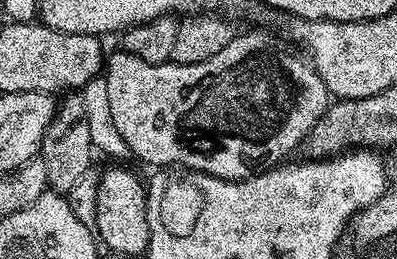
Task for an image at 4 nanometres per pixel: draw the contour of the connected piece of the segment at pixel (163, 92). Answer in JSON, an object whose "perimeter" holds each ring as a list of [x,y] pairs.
{"perimeter":[[[245,32],[242,34],[234,35],[231,42],[227,42],[227,46],[223,46],[223,50],[219,50],[219,54],[214,54],[212,58],[207,58],[207,62],[195,62],[194,64],[152,64],[151,62],[143,62],[143,58],[135,58],[135,54],[130,52],[122,52],[120,50],[110,51],[107,56],[107,71],[104,73],[105,81],[107,82],[107,99],[111,106],[111,118],[115,121],[115,130],[119,130],[120,137],[123,138],[123,142],[127,142],[130,153],[134,157],[138,156],[145,164],[157,164],[153,166],[176,166],[178,168],[190,168],[192,172],[206,172],[211,174],[215,178],[223,178],[224,180],[248,180],[249,177],[257,175],[258,172],[268,169],[270,166],[276,166],[286,159],[285,156],[288,152],[293,152],[302,147],[305,143],[305,137],[309,135],[310,130],[315,126],[315,122],[319,122],[319,118],[329,109],[331,103],[331,97],[327,86],[323,82],[323,78],[313,68],[312,63],[306,62],[304,59],[300,60],[297,56],[292,56],[289,52],[284,52],[279,45],[273,41],[273,36],[269,32]]]}

